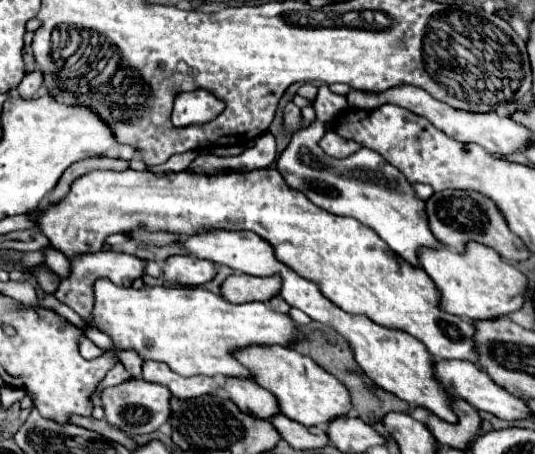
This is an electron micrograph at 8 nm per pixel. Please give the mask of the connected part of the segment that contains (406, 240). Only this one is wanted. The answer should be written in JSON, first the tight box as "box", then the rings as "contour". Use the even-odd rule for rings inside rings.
{"box":[277,84,441,266],"contour":[[[327,84],[319,88],[317,100],[313,102],[315,108],[315,122],[309,128],[303,128],[293,134],[291,144],[283,150],[277,160],[277,170],[285,176],[287,184],[299,192],[303,192],[313,204],[331,214],[351,216],[359,222],[373,228],[387,246],[403,258],[411,266],[419,266],[419,248],[439,248],[441,242],[433,236],[427,216],[425,216],[425,202],[417,198],[413,186],[405,176],[393,168],[389,162],[383,160],[377,152],[369,148],[361,148],[355,154],[337,160],[327,156],[319,148],[319,140],[327,132],[327,122],[333,116],[339,116],[347,108],[347,98],[333,94]],[[383,162],[385,162],[385,176],[383,176]]]}

